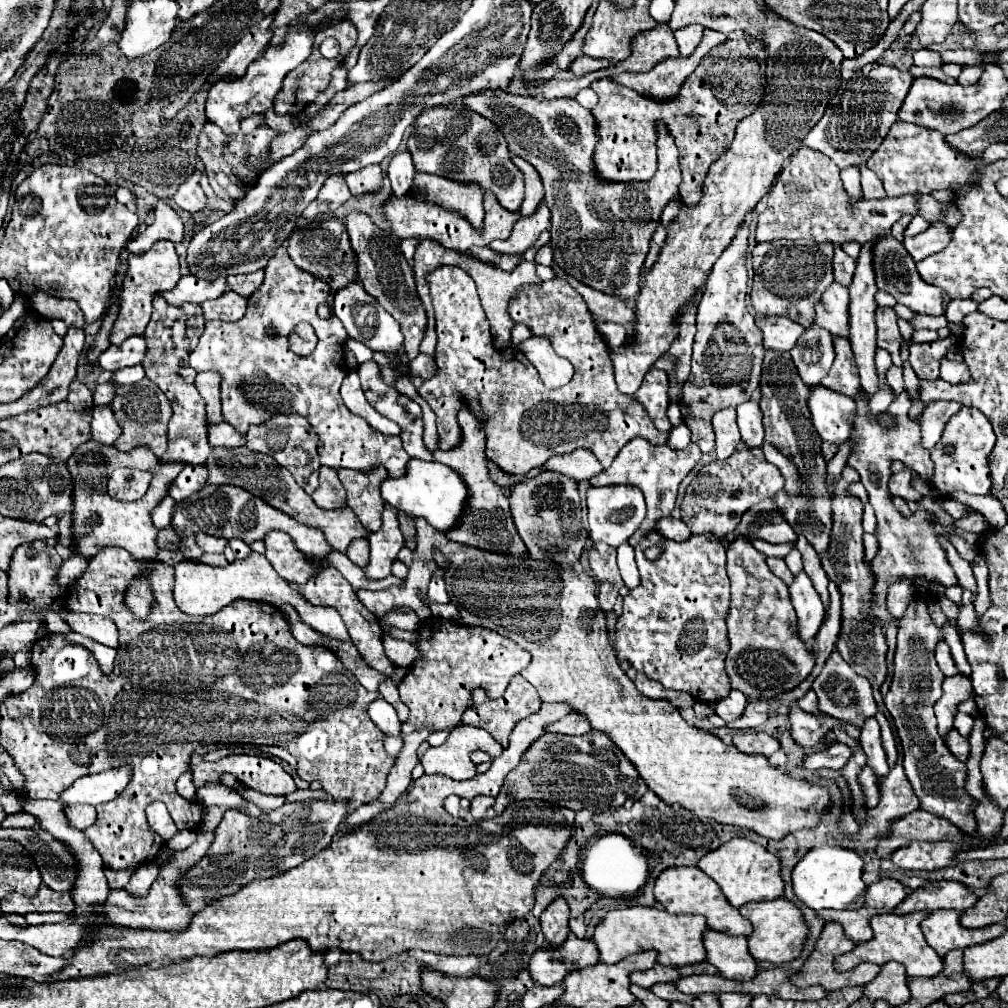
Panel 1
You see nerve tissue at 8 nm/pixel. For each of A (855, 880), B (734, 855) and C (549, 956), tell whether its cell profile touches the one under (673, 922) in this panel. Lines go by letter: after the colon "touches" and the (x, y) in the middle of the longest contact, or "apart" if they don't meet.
A: apart
B: apart
C: touches (596, 948)

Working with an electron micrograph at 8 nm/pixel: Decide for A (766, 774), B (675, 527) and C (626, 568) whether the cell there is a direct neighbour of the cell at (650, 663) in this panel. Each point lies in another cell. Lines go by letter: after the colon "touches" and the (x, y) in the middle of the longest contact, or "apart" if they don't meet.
A: touches (615, 652)
B: touches (669, 537)
C: touches (637, 569)

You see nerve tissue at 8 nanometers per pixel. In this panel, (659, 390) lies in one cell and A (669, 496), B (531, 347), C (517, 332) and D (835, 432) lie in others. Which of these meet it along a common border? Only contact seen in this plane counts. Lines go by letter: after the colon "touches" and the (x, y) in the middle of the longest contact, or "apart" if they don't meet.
A: touches (629, 441)
B: touches (557, 355)
C: touches (527, 325)
D: apart

